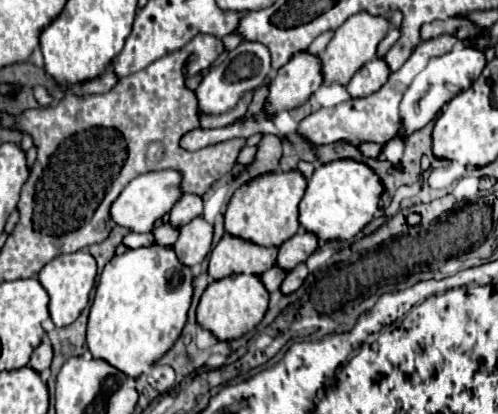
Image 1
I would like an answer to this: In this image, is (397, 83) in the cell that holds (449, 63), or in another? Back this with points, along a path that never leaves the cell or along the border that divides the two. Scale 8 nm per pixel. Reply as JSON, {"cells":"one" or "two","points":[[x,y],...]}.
{"cells":"two","points":[[403,123],[400,116],[400,106],[414,78],[426,68],[432,58],[443,56],[450,52],[457,44],[457,41]]}

